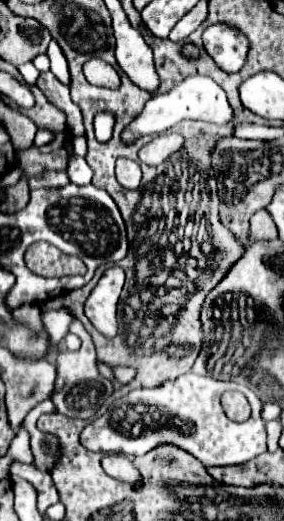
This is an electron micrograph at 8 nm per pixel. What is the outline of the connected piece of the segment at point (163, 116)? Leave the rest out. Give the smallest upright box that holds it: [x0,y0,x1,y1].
[128,77,234,139]

